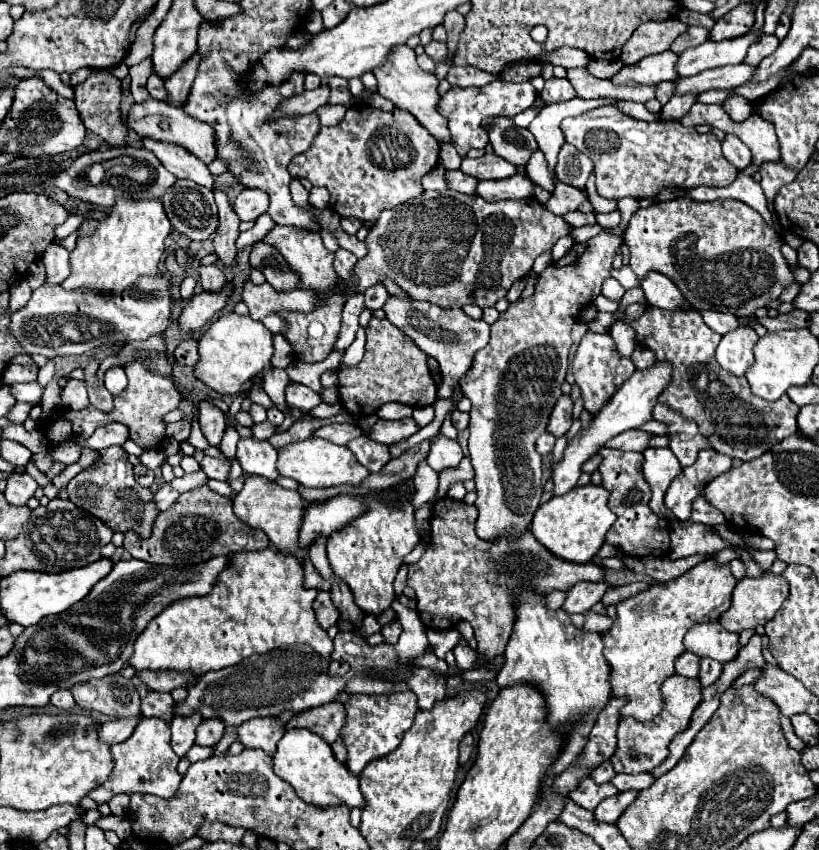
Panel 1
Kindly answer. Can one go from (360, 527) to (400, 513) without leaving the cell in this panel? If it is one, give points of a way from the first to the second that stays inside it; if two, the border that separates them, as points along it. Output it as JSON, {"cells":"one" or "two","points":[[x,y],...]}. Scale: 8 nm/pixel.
{"cells":"one","points":[[378,516],[387,519]]}

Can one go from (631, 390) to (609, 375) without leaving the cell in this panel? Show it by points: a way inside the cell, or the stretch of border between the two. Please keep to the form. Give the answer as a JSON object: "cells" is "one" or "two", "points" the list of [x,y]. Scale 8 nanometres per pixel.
{"cells":"two","points":[[592,417],[595,417],[603,406],[606,406],[606,403],[611,400],[612,395],[619,391],[619,388],[635,373],[636,369]]}

